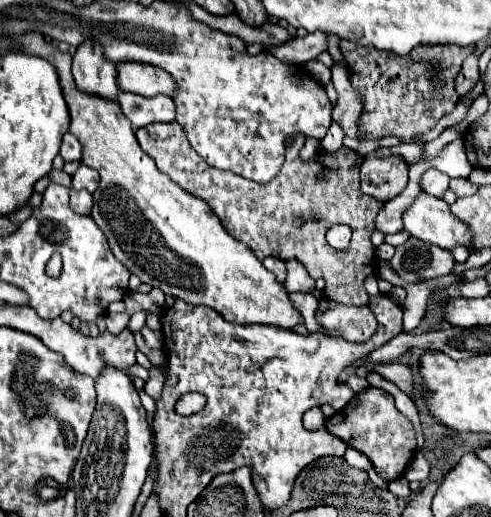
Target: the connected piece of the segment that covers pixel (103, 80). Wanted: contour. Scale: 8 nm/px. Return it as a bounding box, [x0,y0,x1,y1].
[72,40,120,100]

